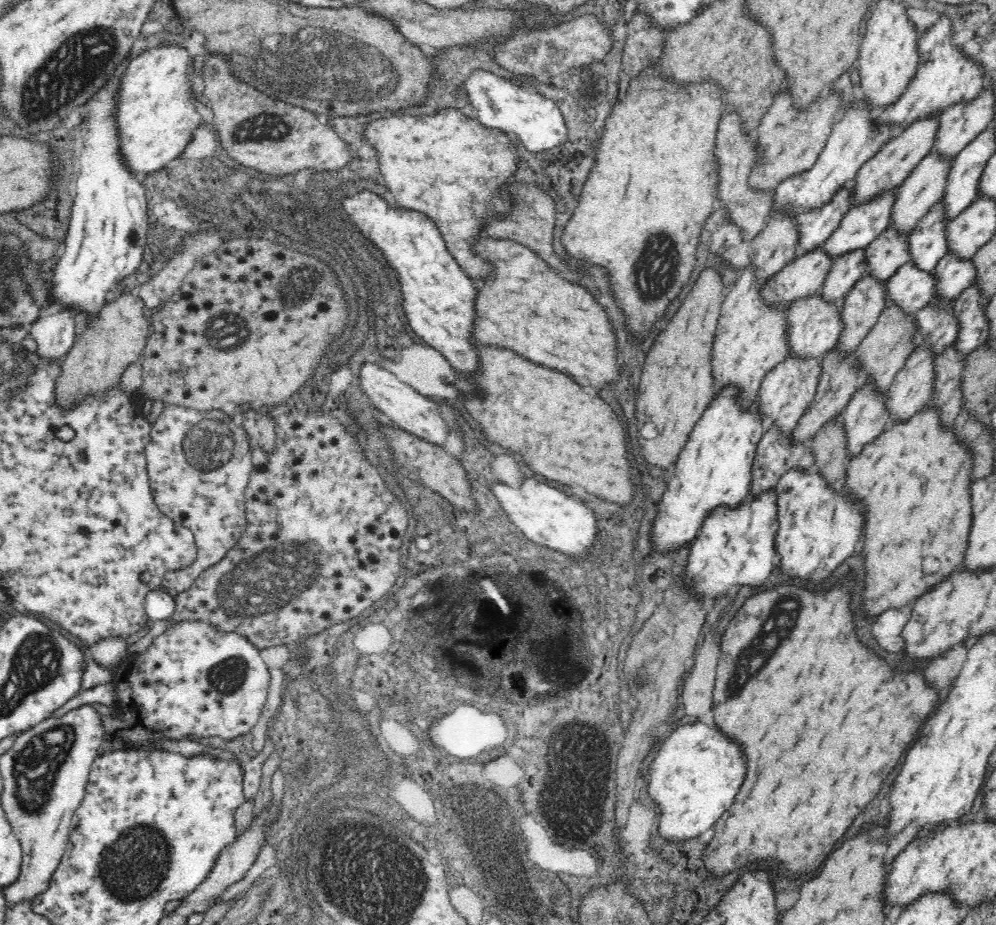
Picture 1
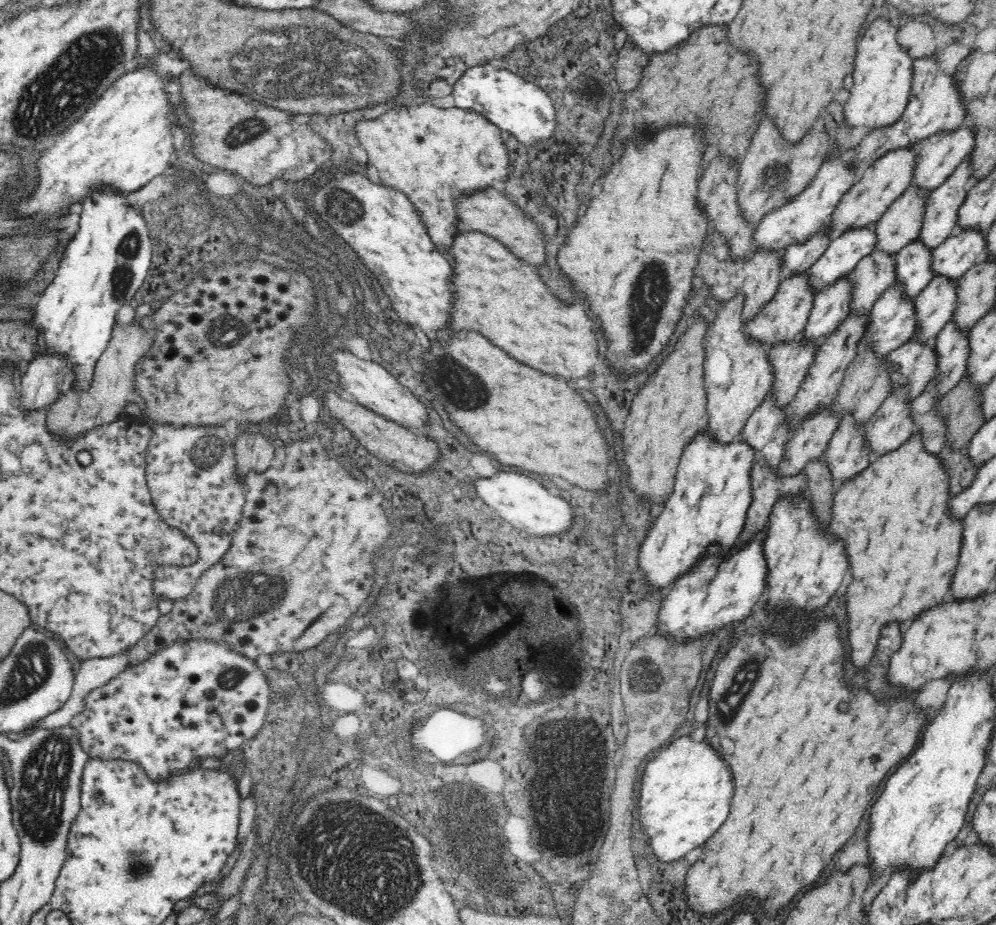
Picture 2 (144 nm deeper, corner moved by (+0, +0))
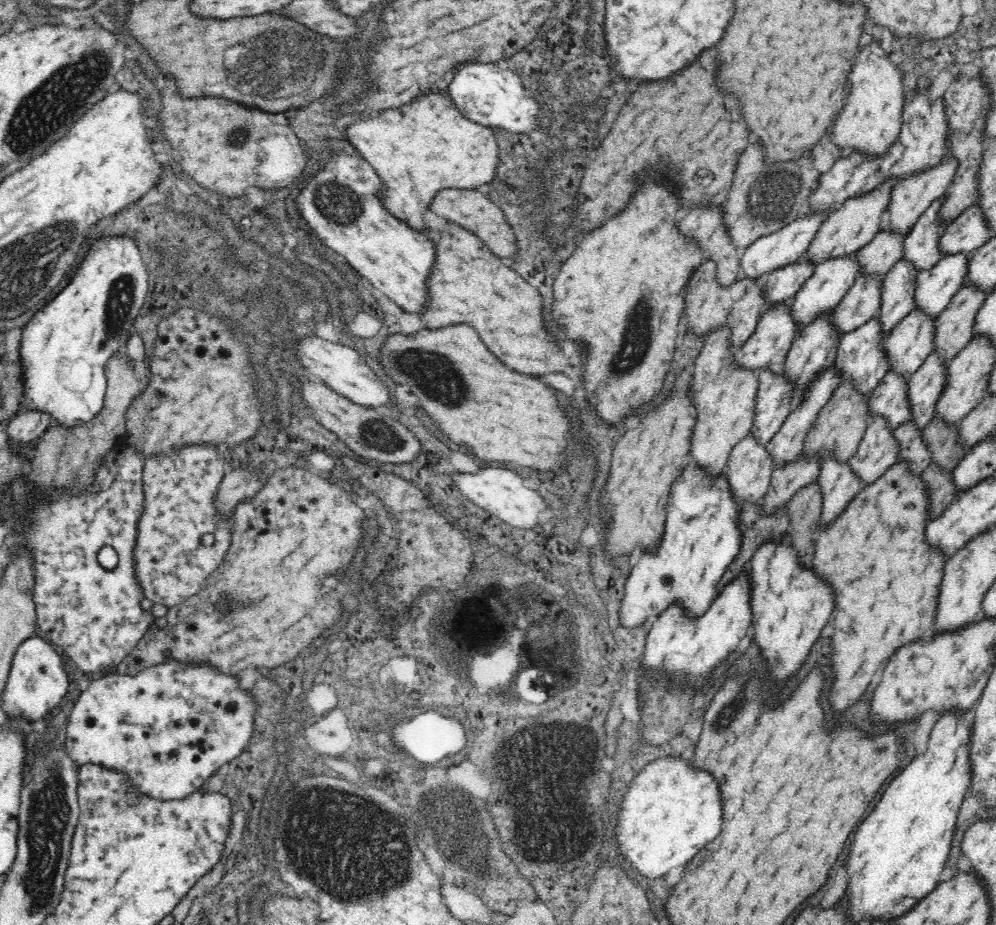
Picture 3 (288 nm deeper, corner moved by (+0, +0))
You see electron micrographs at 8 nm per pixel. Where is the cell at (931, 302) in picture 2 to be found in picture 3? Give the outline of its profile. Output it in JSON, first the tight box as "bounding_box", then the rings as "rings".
{"bounding_box":[884,306,936,376],"rings":[[[916,306],[896,324],[884,348],[890,354],[890,370],[894,368],[912,376],[920,370],[928,354],[936,350],[936,316]]]}

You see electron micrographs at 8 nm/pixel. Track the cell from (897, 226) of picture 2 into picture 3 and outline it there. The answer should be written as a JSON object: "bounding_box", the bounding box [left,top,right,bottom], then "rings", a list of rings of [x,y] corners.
{"bounding_box":[860,230,908,278],"rings":[[[880,230],[874,238],[860,248],[860,268],[866,274],[878,274],[884,278],[886,272],[894,268],[894,264],[904,258],[904,242],[908,232],[900,230]]]}

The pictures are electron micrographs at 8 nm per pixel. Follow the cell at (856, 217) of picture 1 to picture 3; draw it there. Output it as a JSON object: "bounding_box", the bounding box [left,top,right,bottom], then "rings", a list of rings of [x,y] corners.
{"bounding_box":[792,252,862,326],"rings":[[[858,252],[852,254],[842,254],[842,256],[834,256],[834,258],[826,258],[822,262],[818,262],[814,276],[810,276],[802,288],[798,290],[796,296],[792,296],[792,312],[796,314],[796,320],[800,322],[800,326],[808,326],[810,320],[814,320],[816,312],[824,312],[824,310],[836,310],[836,306],[840,304],[840,300],[844,298],[844,294],[848,292],[848,288],[852,286],[852,282],[856,280],[856,276],[862,272],[860,268],[860,256]]]}

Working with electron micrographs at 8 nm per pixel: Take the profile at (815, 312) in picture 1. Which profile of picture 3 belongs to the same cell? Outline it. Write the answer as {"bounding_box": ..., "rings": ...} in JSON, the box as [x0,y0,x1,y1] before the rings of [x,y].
{"bounding_box":[752,368,798,444],"rings":[[[762,368],[758,370],[758,378],[760,378],[760,390],[756,400],[756,418],[752,430],[756,432],[760,442],[768,444],[768,440],[776,436],[784,420],[792,414],[796,406],[798,384],[784,370],[776,374],[770,368]]]}

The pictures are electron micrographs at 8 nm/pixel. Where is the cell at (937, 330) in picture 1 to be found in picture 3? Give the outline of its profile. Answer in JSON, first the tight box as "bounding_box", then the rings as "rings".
{"bounding_box":[872,370,912,428],"rings":[[[888,370],[882,378],[876,390],[872,392],[872,412],[874,416],[884,416],[890,422],[890,428],[898,428],[902,422],[912,418],[910,410],[910,374]]]}

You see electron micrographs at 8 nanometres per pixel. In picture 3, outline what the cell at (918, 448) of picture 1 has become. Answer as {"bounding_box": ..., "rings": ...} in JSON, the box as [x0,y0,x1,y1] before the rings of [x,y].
{"bounding_box":[810,460,950,714],"rings":[[[898,460],[894,462],[882,476],[878,476],[872,484],[866,484],[860,492],[856,492],[852,496],[852,500],[844,506],[844,510],[840,510],[840,514],[836,514],[836,518],[832,518],[832,522],[824,524],[824,528],[820,530],[818,534],[818,542],[816,542],[816,554],[814,554],[814,562],[810,566],[816,568],[816,572],[824,574],[826,580],[832,582],[832,588],[836,588],[836,604],[838,604],[838,614],[834,618],[834,638],[832,638],[832,670],[834,670],[834,684],[832,684],[832,692],[830,692],[830,704],[832,708],[836,710],[836,714],[840,714],[846,706],[854,704],[868,688],[868,684],[872,682],[872,676],[874,672],[878,670],[878,666],[890,658],[902,644],[906,642],[912,642],[912,640],[918,640],[918,638],[924,638],[928,640],[932,632],[936,632],[936,616],[940,614],[938,612],[938,606],[940,606],[940,586],[944,582],[944,574],[946,574],[946,564],[950,560],[948,552],[944,550],[944,544],[938,544],[938,542],[932,542],[928,538],[928,522],[930,522],[930,490],[928,490],[928,484],[920,474],[916,474],[912,470],[912,464],[908,460]]]}

